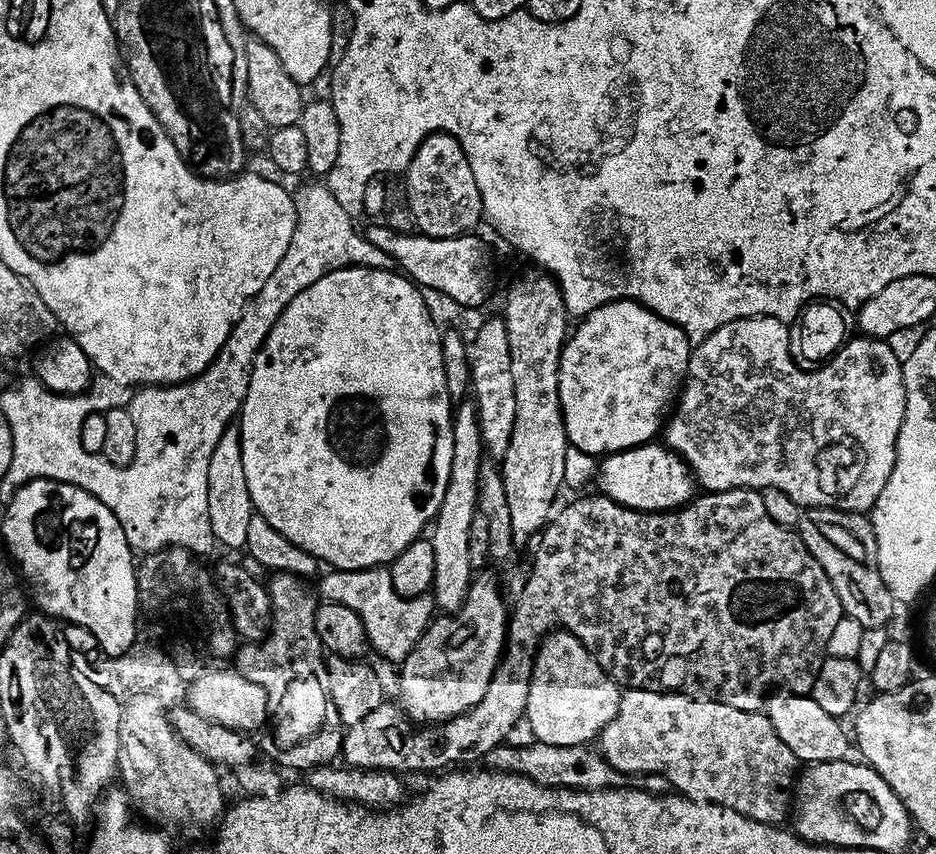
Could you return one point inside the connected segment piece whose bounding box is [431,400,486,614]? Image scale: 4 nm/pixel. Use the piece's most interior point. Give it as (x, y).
(454, 575)

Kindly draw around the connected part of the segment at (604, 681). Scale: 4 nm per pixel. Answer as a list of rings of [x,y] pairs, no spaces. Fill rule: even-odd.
[[[556,630],[541,643],[532,668],[528,704],[540,704],[540,712],[527,712],[531,735],[550,746],[588,746],[618,718],[621,685],[595,660],[588,647],[568,630]],[[540,688],[540,692],[536,692]],[[544,724],[544,728],[533,728]]]

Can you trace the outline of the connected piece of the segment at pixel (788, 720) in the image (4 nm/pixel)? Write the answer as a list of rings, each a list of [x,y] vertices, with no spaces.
[[[785,691],[769,695],[766,700],[766,715],[778,738],[782,738],[782,742],[786,742],[786,746],[790,746],[790,750],[794,750],[794,754],[805,765],[829,764],[849,759],[850,736],[849,733],[848,736],[844,733],[844,728],[840,725],[843,723],[837,717],[826,714],[826,710],[822,710],[822,706],[818,706],[818,702],[811,696],[794,696]]]

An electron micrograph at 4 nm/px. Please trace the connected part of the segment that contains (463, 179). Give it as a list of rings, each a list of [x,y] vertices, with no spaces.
[[[447,134],[424,137],[416,157],[408,167],[408,201],[406,207],[415,227],[430,238],[458,238],[477,231],[480,220],[485,219],[482,190],[470,170],[470,162],[462,146]]]

